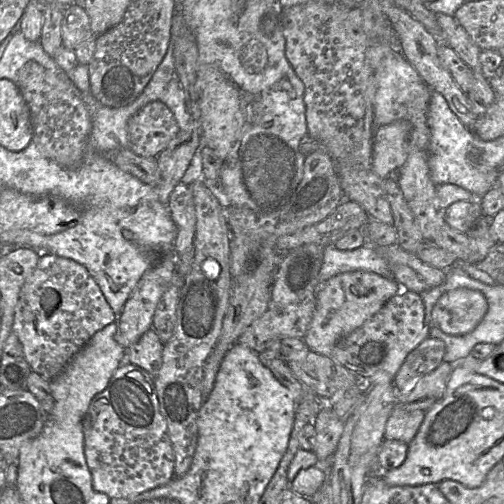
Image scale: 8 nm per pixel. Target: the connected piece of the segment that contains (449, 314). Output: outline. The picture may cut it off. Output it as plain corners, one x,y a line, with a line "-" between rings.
457,288
439,298
432,310
432,323
445,334
466,335
479,325
487,309
487,300
481,292

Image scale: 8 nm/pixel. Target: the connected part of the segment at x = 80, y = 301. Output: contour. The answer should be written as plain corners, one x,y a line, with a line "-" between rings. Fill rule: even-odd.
42,252
36,268
21,288
12,332
21,342
31,370
50,382
65,369
96,332
115,322
116,316
83,265

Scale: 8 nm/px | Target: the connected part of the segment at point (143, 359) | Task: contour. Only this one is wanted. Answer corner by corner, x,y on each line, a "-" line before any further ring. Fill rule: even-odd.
153,328
126,350
126,360
147,371
153,378
162,365
163,343

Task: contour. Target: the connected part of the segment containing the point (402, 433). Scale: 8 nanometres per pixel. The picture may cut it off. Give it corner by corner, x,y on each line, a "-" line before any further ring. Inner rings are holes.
394,408
389,415
384,431
384,440
399,440
409,444
415,437
425,416
423,410

